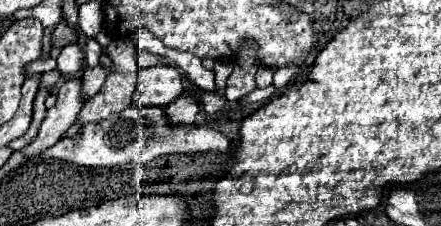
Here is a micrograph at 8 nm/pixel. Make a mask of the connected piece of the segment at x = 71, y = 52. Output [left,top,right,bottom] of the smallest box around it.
[56,42,84,78]

